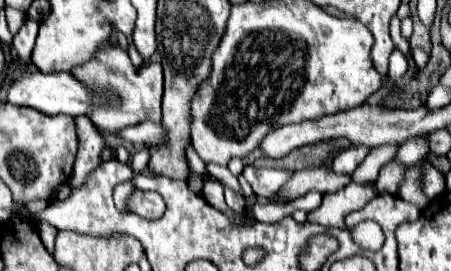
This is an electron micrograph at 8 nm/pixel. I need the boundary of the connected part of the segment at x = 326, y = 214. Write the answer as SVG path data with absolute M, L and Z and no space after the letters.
M350 182L346 188L334 194L326 194L322 200L322 206L310 212L308 220L318 222L322 226L344 226L346 214L364 208L376 194L378 194L376 188L370 184L362 186L362 184Z

